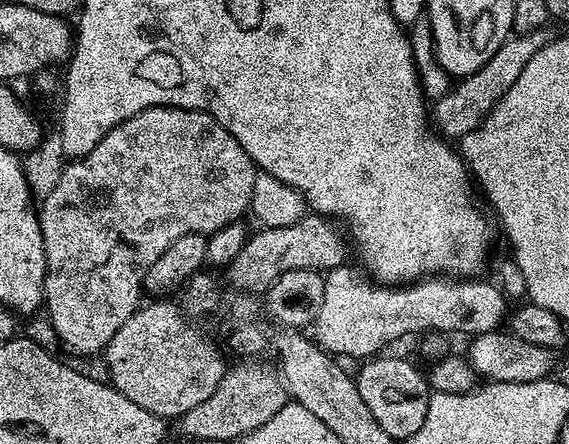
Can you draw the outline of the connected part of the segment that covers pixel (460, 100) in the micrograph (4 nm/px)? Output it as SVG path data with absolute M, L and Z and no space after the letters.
M543 27L507 37L500 51L496 51L496 55L492 55L492 59L488 59L488 63L484 63L480 71L461 78L453 87L447 88L446 94L437 98L432 105L432 121L437 132L446 139L460 139L465 133L470 133L481 125L485 117L494 110L496 103L504 99L512 83L520 79L520 71L524 71L528 59L532 59L536 51L543 49L552 40L552 33L548 30L549 28Z

